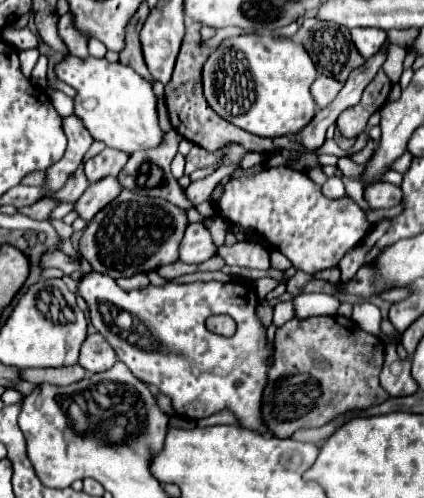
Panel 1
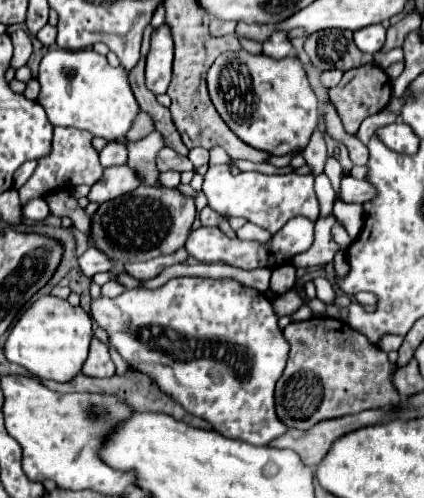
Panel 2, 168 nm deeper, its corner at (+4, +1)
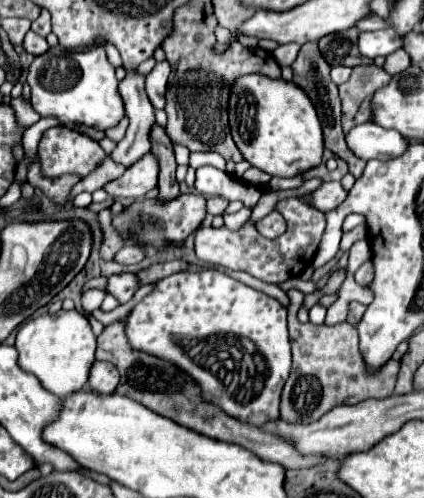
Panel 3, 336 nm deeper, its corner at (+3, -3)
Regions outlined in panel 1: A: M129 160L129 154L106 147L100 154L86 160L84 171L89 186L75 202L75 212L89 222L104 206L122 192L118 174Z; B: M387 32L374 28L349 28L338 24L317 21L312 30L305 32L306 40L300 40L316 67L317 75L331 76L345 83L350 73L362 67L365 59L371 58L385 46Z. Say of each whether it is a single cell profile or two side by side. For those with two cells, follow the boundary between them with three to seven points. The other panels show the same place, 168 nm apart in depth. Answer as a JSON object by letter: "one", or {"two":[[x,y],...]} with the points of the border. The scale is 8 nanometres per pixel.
{"A":{"two":[[117,176],[105,175],[89,184]]},"B":{"two":[[351,31],[350,37],[353,44],[364,59]]}}

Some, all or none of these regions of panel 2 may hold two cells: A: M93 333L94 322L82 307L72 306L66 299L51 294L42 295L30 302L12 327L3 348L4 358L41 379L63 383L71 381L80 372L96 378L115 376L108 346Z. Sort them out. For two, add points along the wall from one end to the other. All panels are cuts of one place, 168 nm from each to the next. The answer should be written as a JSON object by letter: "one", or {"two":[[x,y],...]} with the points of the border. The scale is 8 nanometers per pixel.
{"A":{"two":[[92,335],[88,345],[87,357],[81,365],[81,371]]}}

